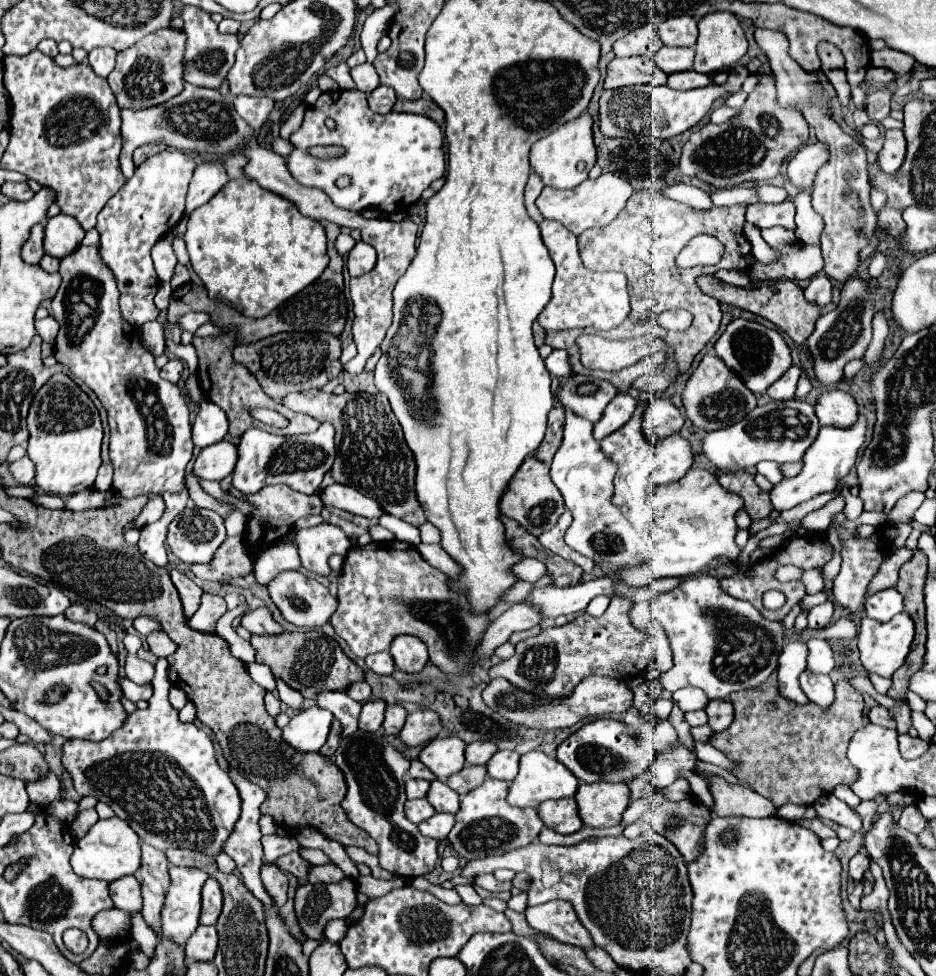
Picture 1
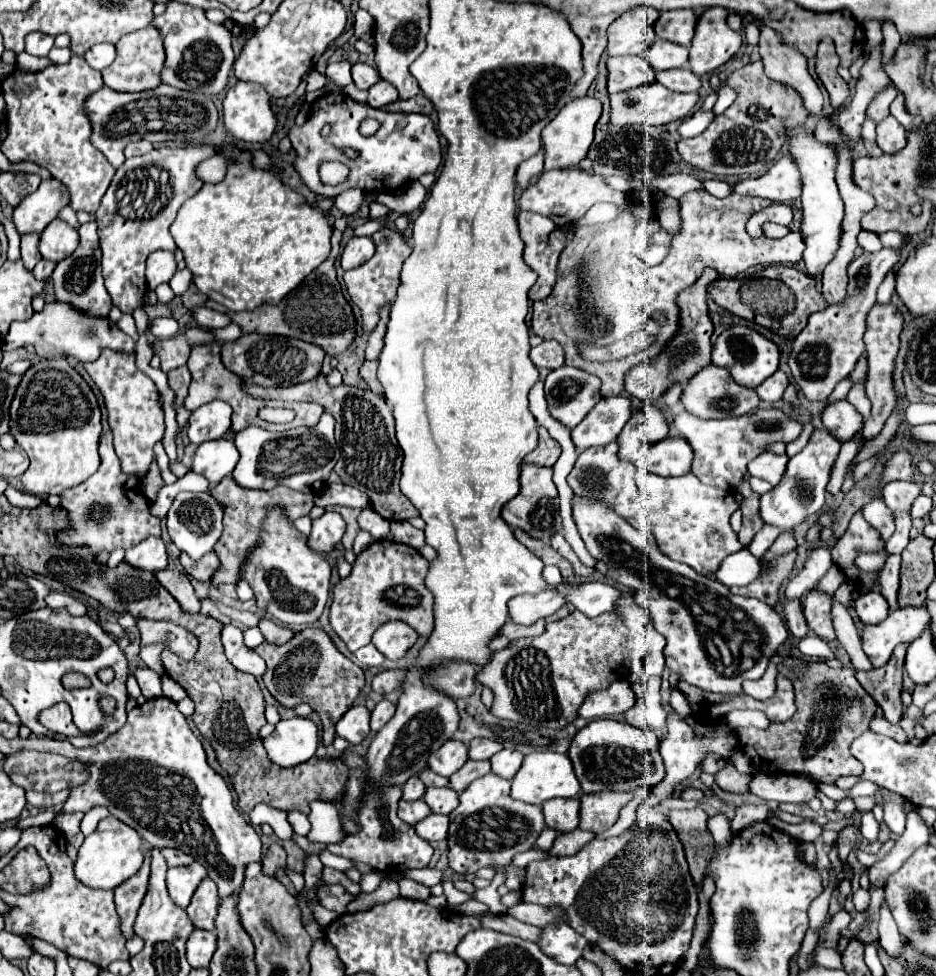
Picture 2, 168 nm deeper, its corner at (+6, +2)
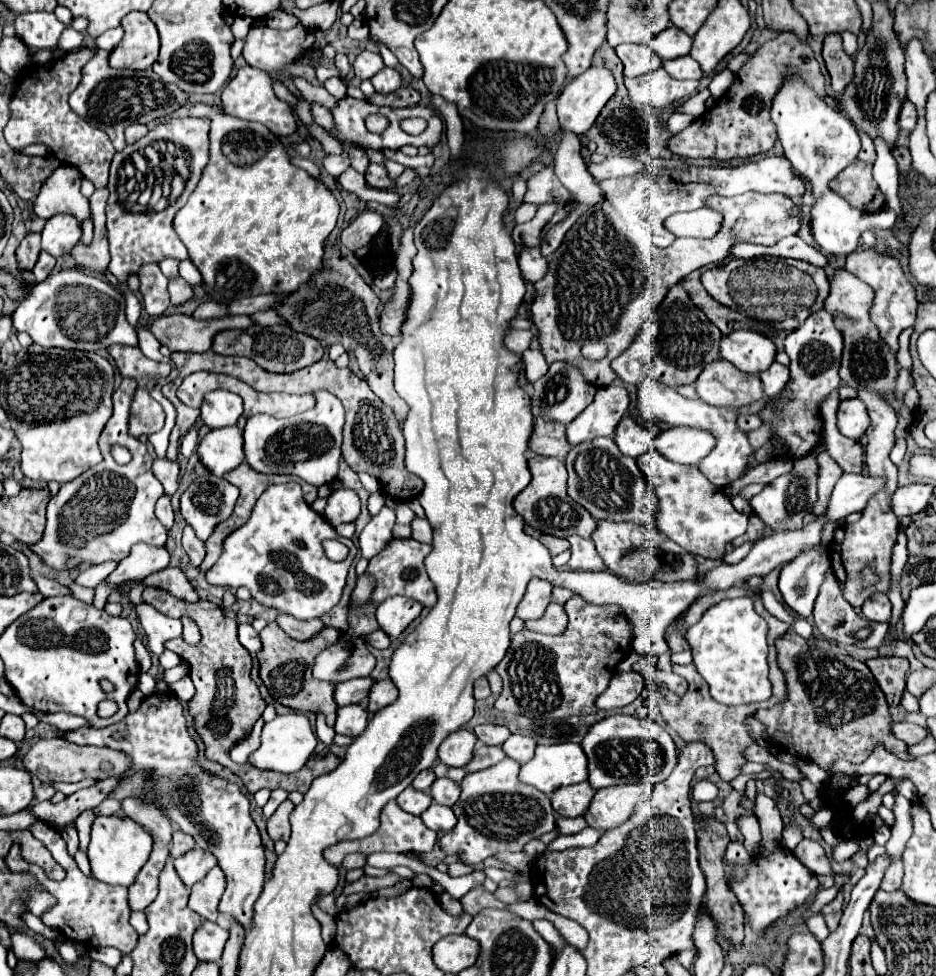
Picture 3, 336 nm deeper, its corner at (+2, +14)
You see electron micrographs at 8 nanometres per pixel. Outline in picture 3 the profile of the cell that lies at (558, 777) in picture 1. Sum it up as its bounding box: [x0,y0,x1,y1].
[521,742,587,794]

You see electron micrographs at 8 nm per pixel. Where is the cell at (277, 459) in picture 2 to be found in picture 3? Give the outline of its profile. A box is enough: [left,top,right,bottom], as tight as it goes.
[245,392,345,486]

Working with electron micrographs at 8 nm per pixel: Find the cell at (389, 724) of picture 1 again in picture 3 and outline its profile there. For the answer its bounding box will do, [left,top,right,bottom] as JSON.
[369,680,397,714]

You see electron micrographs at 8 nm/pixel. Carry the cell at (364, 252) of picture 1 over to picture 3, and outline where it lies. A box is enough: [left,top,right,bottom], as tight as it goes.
[341,212,383,252]

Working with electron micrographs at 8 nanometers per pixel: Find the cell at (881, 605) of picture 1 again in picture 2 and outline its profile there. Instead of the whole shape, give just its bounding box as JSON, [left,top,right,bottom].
[855,590,889,626]

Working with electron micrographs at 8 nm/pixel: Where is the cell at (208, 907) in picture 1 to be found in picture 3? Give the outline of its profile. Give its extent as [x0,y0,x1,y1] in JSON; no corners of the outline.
[189,866,225,922]

